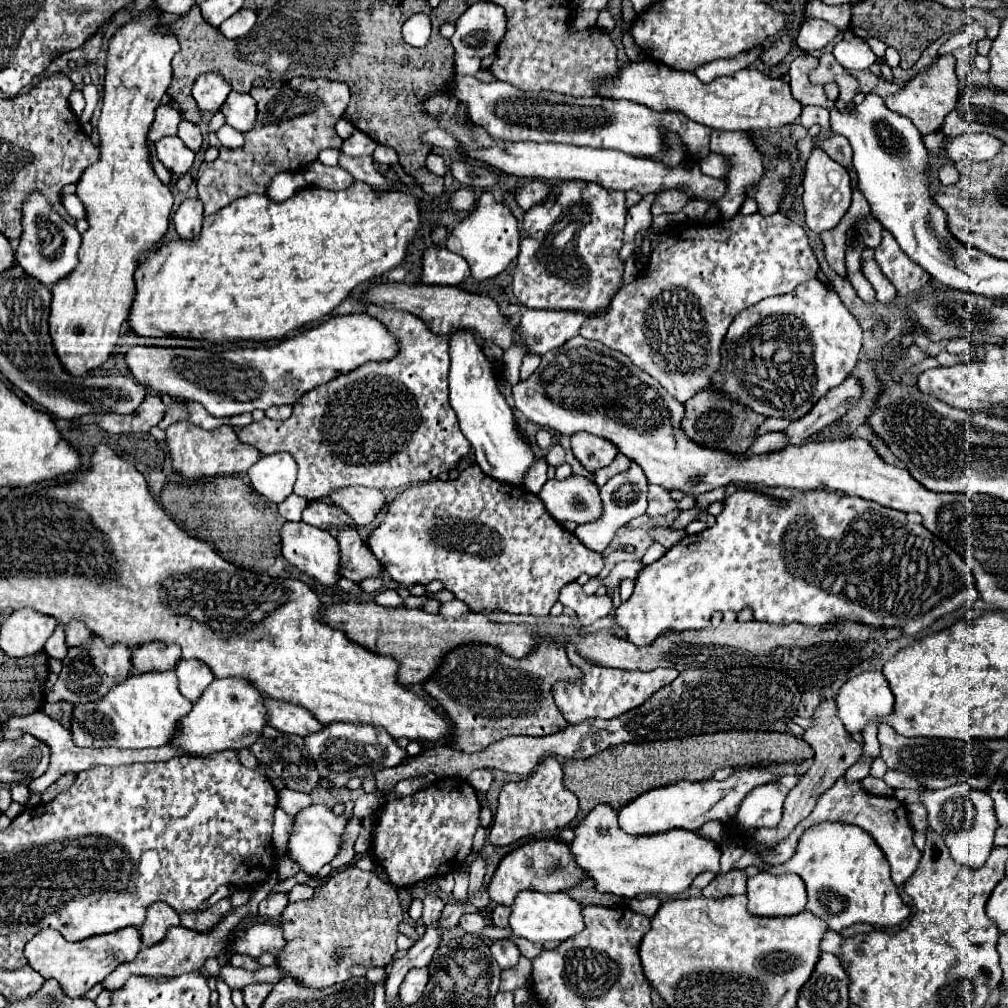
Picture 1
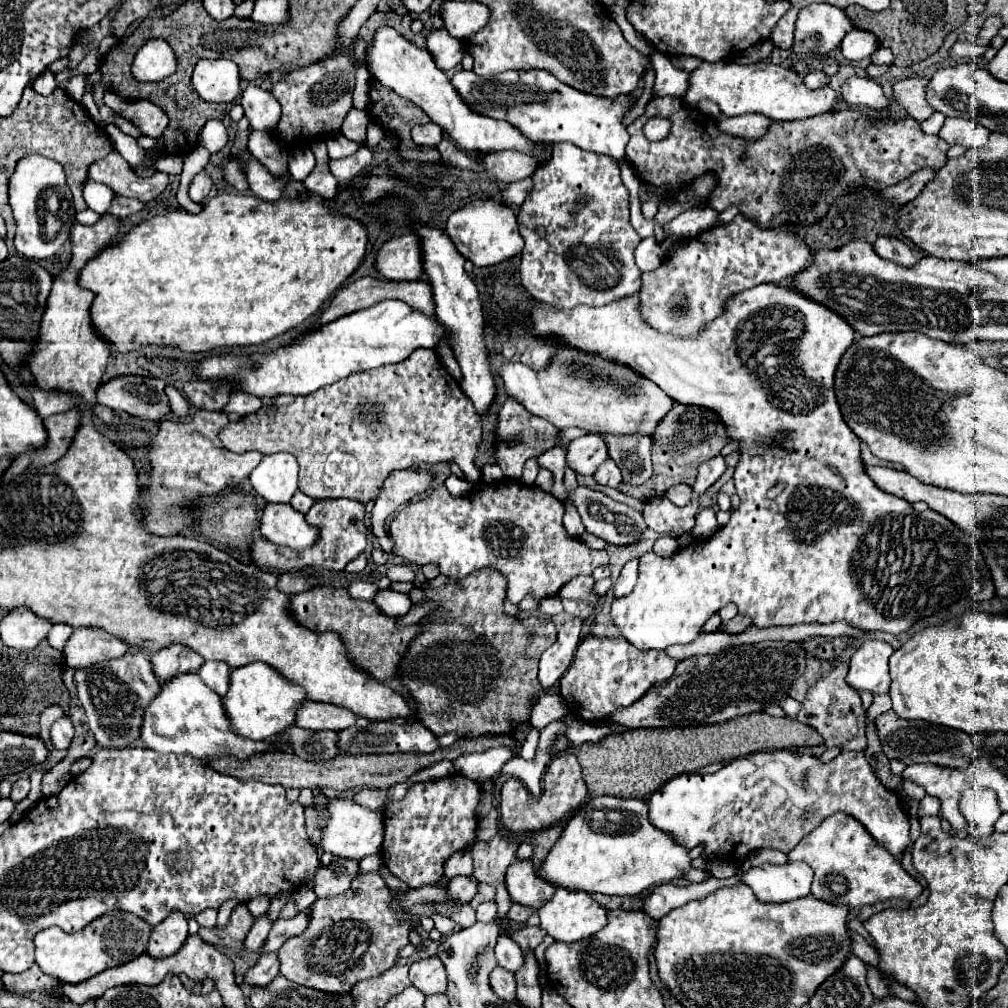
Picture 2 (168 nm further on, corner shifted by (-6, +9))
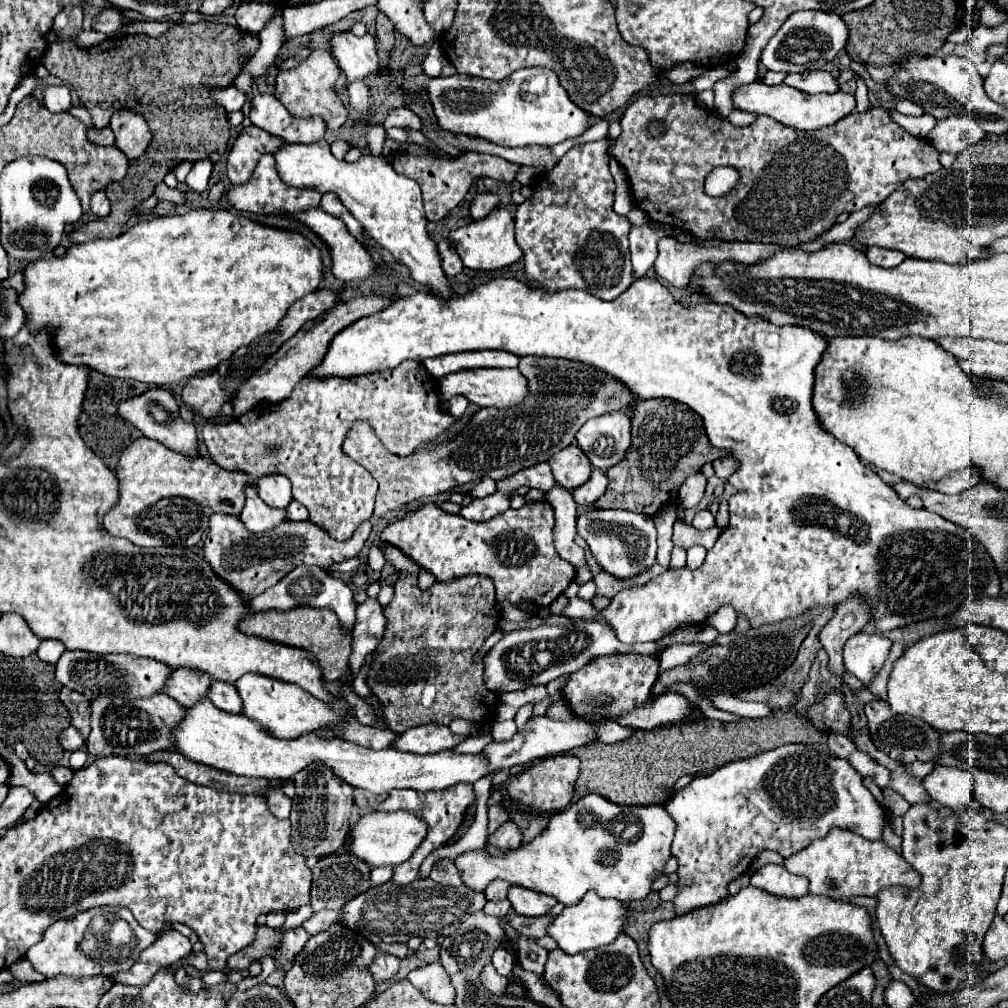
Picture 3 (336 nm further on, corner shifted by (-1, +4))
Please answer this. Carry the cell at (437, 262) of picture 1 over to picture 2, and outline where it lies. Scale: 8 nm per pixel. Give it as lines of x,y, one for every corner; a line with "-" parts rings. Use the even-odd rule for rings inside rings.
411,232
381,246
377,270
387,280
417,280
425,274
421,258
421,238

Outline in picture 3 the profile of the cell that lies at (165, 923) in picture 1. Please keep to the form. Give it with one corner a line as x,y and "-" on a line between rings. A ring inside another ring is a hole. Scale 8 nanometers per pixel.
168,929
166,933
158,935
154,945
150,945
146,951
142,951
138,961
128,971
118,973
110,979
114,983
122,983
122,985
136,985
136,987
146,985
158,969
184,959
190,953
190,949
192,949
192,945
190,945
188,937
180,935
178,931

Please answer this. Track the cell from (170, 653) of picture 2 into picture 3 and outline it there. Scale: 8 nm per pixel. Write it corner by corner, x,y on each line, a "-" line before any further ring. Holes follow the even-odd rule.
176,669
166,681
164,693
176,699
180,705
190,707
190,703
196,703
198,699
204,699
208,695
210,683
212,683
212,677
202,671

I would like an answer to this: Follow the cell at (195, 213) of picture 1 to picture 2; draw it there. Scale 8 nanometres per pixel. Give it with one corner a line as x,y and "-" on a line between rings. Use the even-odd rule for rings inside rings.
199,172
199,174
193,178
191,186
189,186
189,198
191,198
193,202
199,202
199,204
201,204
201,202
209,196
211,186
213,186
213,184
211,184
207,172

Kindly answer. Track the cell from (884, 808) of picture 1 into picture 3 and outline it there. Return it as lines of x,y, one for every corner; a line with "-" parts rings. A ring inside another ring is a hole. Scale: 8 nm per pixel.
780,745
756,757
726,763
710,775
694,777
684,789
664,805
676,821
676,837
672,843
672,857
678,859
678,895
674,897
676,915
690,913
700,907
714,905
728,897
728,883
748,869
748,863
764,849
778,851
790,857
806,849
812,841
828,835
832,827
848,829
864,839
882,839
884,809
876,803
872,793
864,787
858,771
846,761
832,757
818,745

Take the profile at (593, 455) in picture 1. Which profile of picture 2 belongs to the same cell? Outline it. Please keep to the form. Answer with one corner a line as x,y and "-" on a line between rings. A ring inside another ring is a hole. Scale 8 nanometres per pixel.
585,434
567,446
567,466
581,474
595,474
607,458
607,444
597,434

